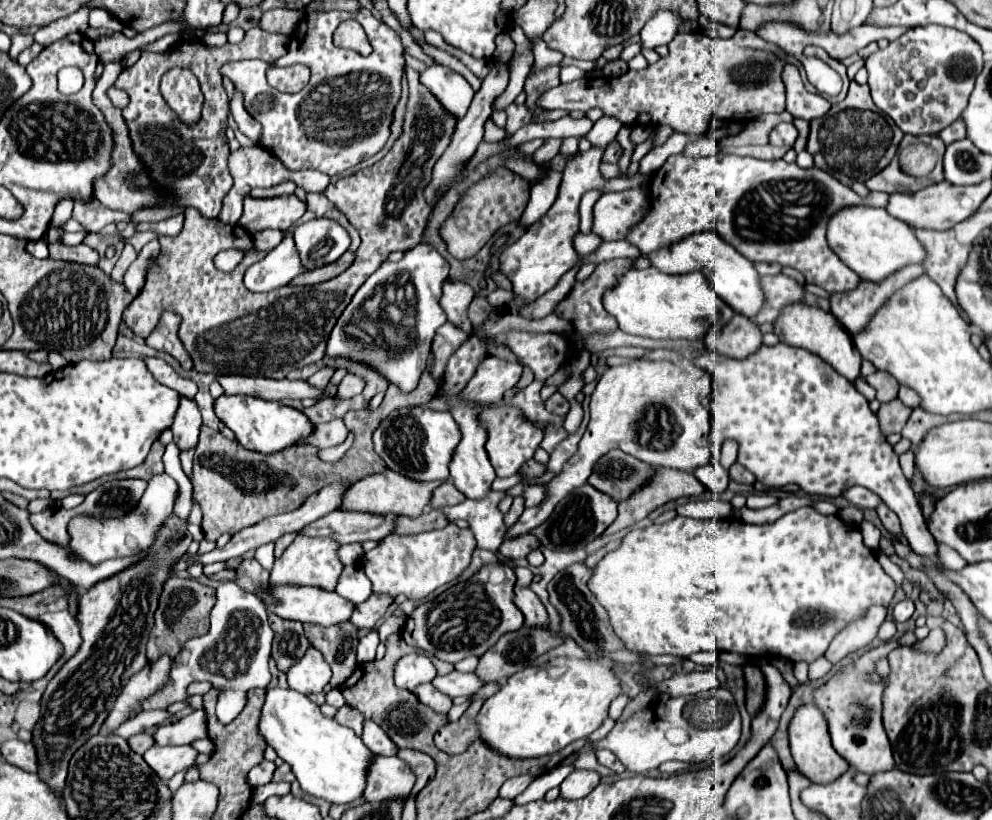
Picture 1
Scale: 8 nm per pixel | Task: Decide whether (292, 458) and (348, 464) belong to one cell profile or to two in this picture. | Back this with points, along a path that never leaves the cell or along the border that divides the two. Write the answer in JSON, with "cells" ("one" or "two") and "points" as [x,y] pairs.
{"cells":"one","points":[[294,463]]}

